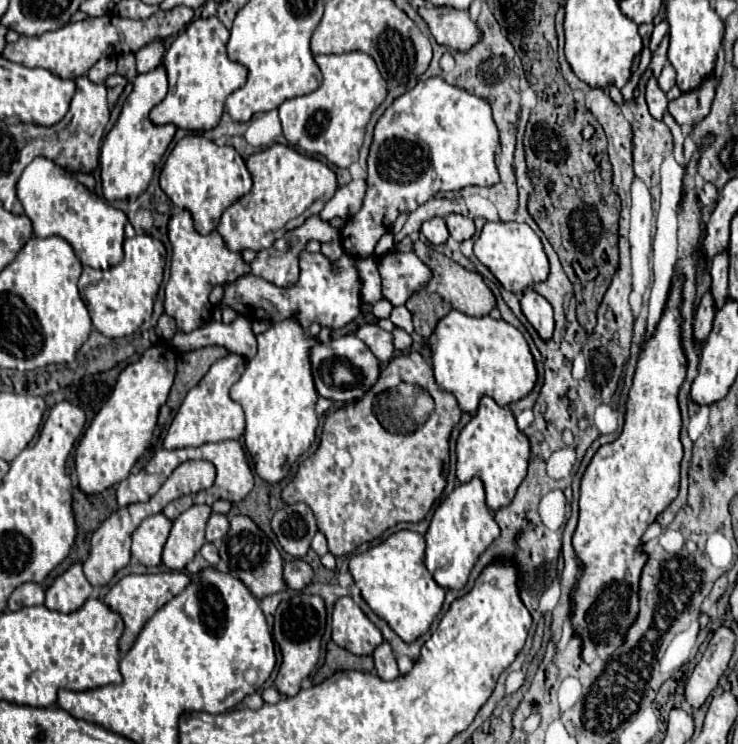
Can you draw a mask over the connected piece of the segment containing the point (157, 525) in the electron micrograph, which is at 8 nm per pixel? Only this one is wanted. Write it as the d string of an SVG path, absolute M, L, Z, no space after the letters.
M162 513L146 517L132 535L132 555L146 567L160 565L162 547L170 533L172 521Z

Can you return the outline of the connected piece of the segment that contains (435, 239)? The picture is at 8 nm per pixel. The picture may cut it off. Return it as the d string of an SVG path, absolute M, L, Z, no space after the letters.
M434 217L430 221L424 221L422 227L420 227L422 235L434 243L434 245L440 245L440 243L446 243L446 239L450 237L448 229L446 229L446 221L442 217Z

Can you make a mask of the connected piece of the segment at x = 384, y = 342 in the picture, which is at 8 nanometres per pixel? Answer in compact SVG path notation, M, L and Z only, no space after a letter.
M362 325L354 333L358 339L362 339L370 351L378 357L378 361L390 361L394 355L394 345L392 345L392 333L380 329L378 325Z

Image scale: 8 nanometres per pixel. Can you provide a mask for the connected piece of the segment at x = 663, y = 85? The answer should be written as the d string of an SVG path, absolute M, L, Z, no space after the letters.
M670 63L664 65L664 69L662 69L660 77L658 77L658 85L660 85L660 89L664 93L668 93L676 85L676 71L674 71L674 67Z

